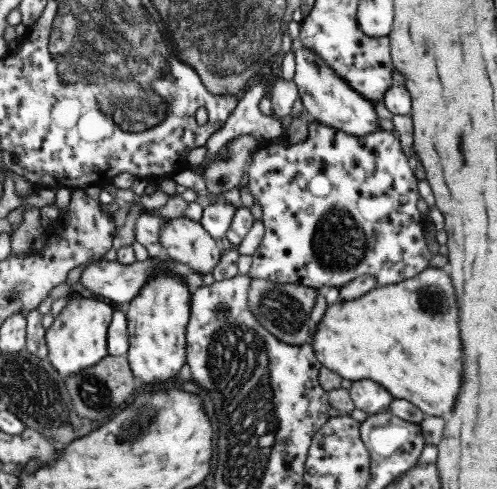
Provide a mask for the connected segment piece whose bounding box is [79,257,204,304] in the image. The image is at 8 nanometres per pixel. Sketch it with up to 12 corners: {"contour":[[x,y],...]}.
{"contour":[[104,258],[79,282],[95,298],[129,303],[158,271],[184,277],[191,292],[202,277],[170,258],[120,264]]}

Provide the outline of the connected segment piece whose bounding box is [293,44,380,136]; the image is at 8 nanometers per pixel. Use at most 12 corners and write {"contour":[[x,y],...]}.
{"contour":[[295,46],[293,81],[311,120],[354,136],[374,104],[321,56]]}

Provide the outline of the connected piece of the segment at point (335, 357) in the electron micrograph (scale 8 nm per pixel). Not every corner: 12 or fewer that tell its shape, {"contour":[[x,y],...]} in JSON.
{"contour":[[446,268],[327,307],[322,367],[447,418],[464,376]]}

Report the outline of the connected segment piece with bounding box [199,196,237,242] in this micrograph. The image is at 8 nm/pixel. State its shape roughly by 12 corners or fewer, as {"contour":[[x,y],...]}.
{"contour":[[220,196],[199,223],[220,242],[237,208]]}

